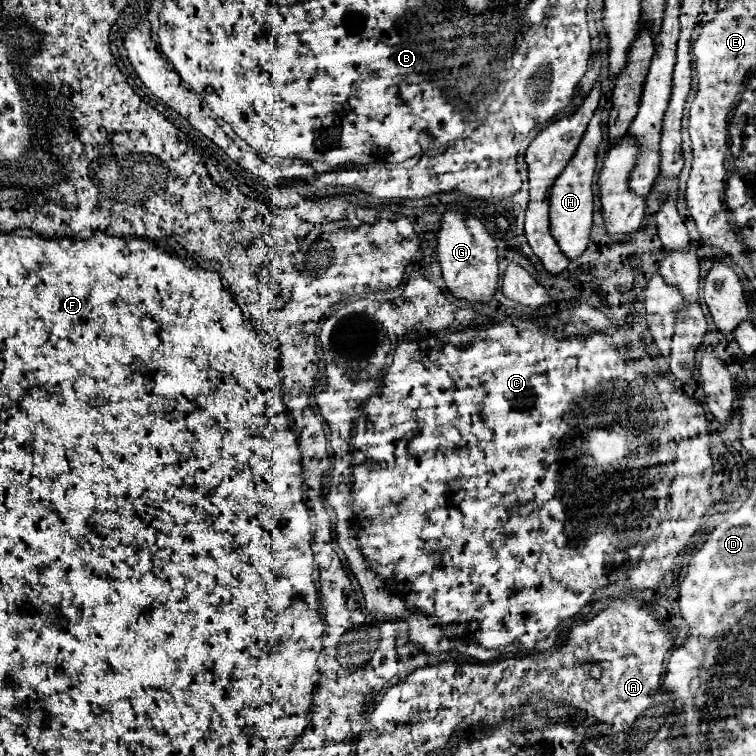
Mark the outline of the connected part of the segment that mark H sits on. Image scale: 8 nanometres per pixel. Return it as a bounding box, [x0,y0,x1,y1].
[550,109,602,259]

